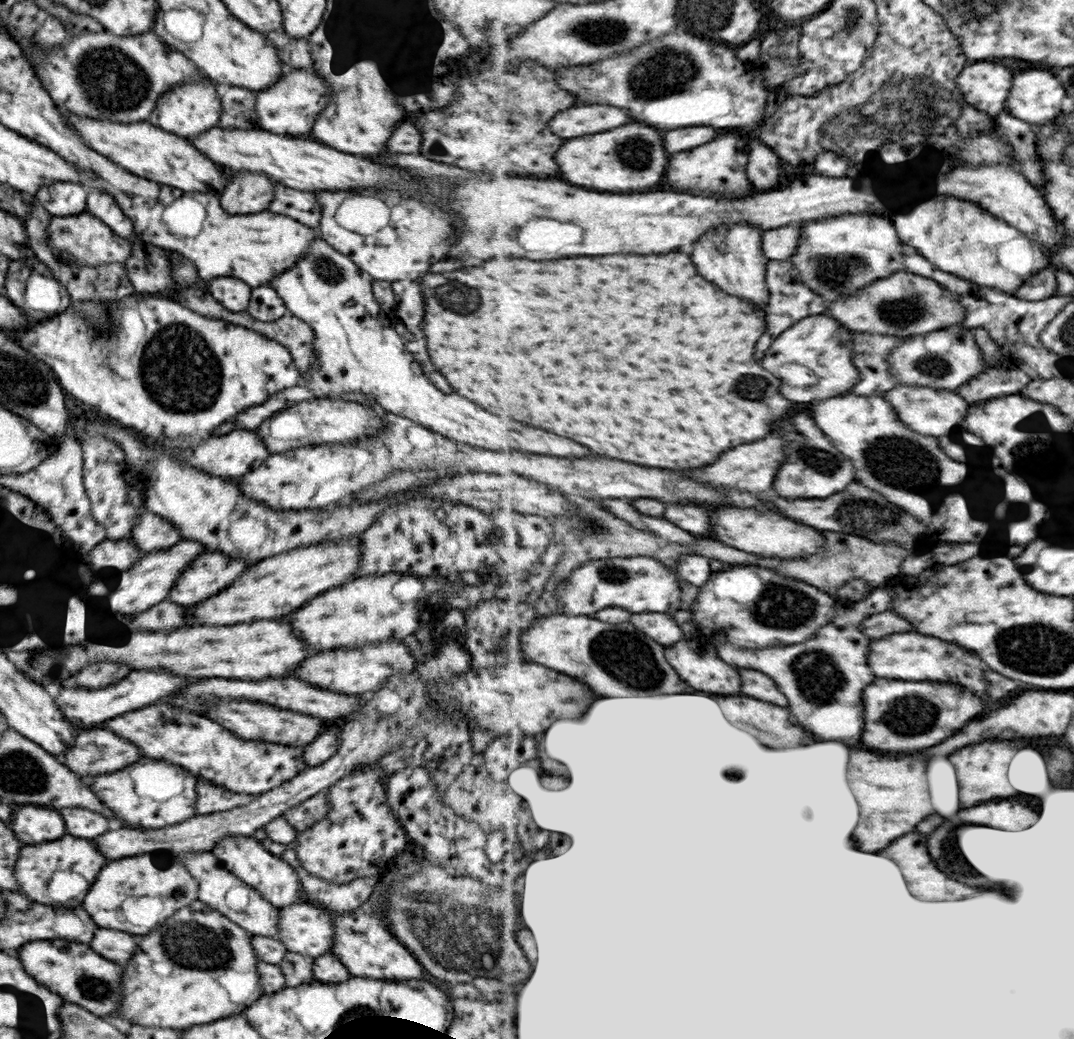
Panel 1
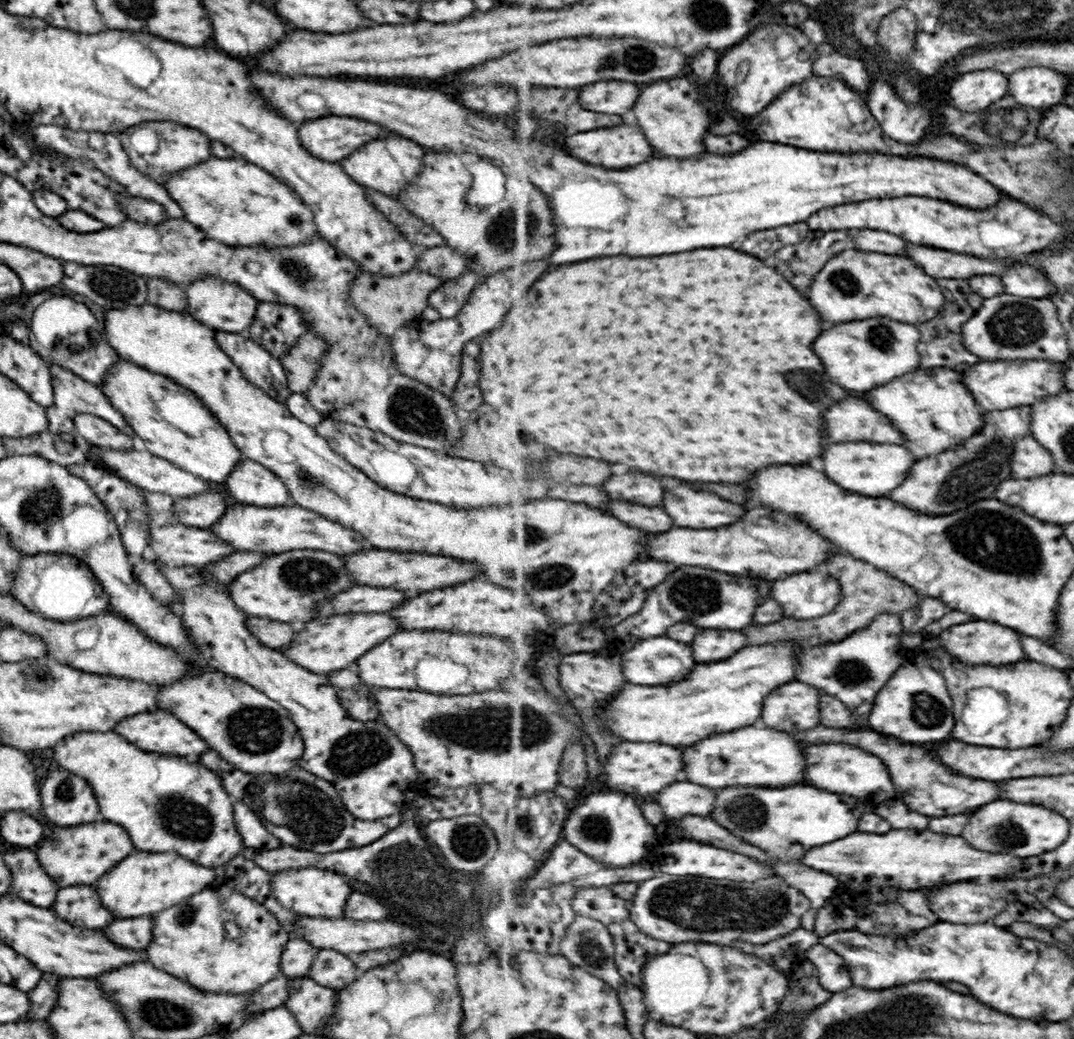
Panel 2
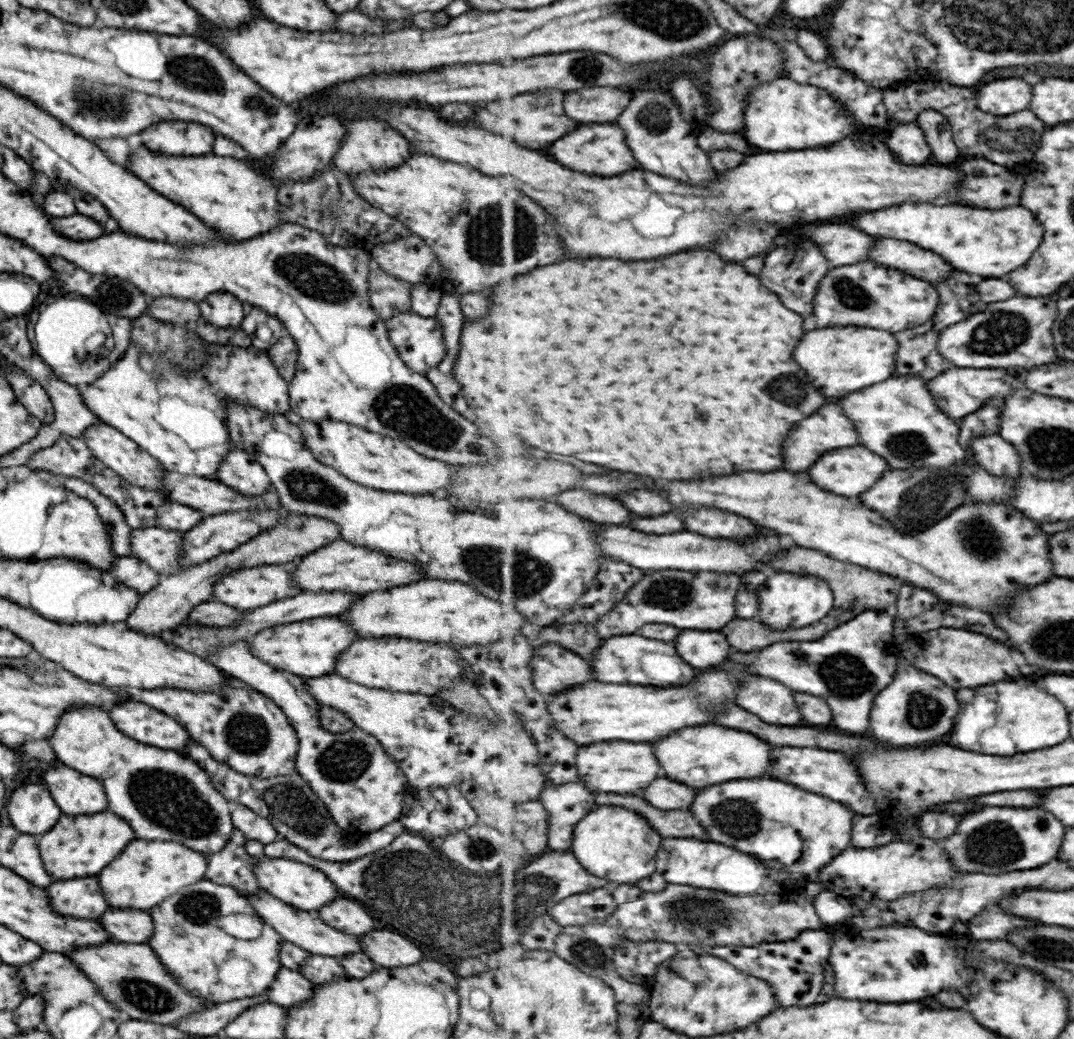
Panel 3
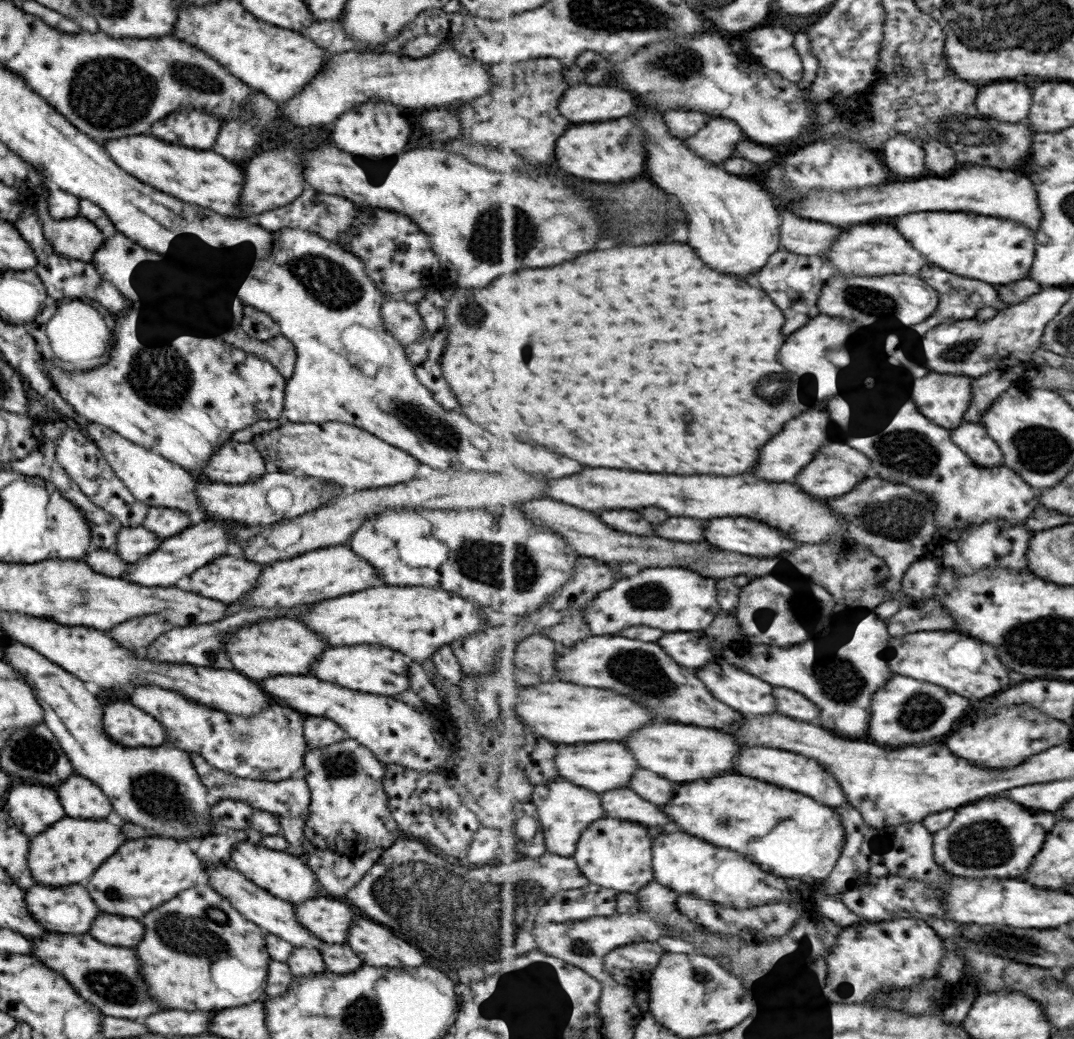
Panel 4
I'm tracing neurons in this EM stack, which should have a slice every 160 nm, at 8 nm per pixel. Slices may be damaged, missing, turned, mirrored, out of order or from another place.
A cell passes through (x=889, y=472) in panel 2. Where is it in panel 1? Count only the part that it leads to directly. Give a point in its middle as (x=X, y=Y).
(x=818, y=469)

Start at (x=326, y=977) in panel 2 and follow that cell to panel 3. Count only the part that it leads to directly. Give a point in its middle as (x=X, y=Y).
(x=318, y=969)

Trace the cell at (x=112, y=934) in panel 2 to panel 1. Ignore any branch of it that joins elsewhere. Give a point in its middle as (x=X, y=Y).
(x=115, y=946)

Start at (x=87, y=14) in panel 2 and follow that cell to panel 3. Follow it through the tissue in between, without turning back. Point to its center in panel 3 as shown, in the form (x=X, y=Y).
(x=65, y=8)

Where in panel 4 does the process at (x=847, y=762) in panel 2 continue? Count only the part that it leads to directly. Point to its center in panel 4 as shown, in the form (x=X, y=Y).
(x=800, y=774)

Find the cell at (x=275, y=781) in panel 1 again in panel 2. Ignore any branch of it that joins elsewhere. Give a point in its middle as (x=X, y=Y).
(x=252, y=732)

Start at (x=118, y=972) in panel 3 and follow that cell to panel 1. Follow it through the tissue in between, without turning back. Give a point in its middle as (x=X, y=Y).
(x=80, y=977)

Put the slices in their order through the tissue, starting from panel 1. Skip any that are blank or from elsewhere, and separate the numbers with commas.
1, 4, 3, 2

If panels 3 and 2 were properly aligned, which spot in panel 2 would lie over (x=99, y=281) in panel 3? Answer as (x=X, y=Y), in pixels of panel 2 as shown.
(x=92, y=274)

